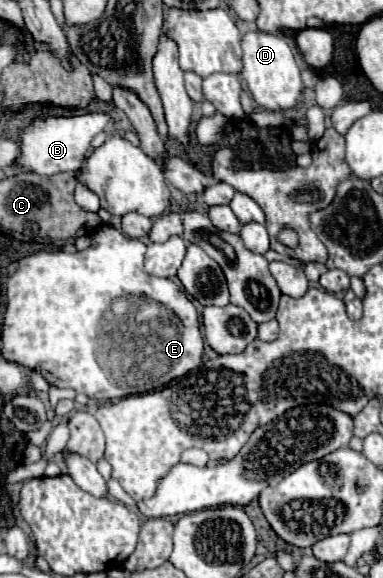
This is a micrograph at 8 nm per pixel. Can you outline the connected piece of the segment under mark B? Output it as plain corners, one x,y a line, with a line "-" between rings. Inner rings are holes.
78,113
74,117
38,117
32,127
26,129
20,137
22,157
16,163
18,171
34,171
40,175
56,173
76,173
82,167
82,157
88,151
88,145
94,135
98,135
110,115
108,113

